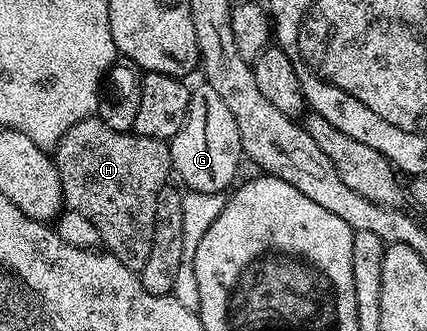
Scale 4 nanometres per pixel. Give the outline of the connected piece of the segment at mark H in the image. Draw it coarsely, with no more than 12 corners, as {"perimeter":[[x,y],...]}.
{"perimeter":[[74,123],[54,160],[65,206],[138,271],[171,144]]}

